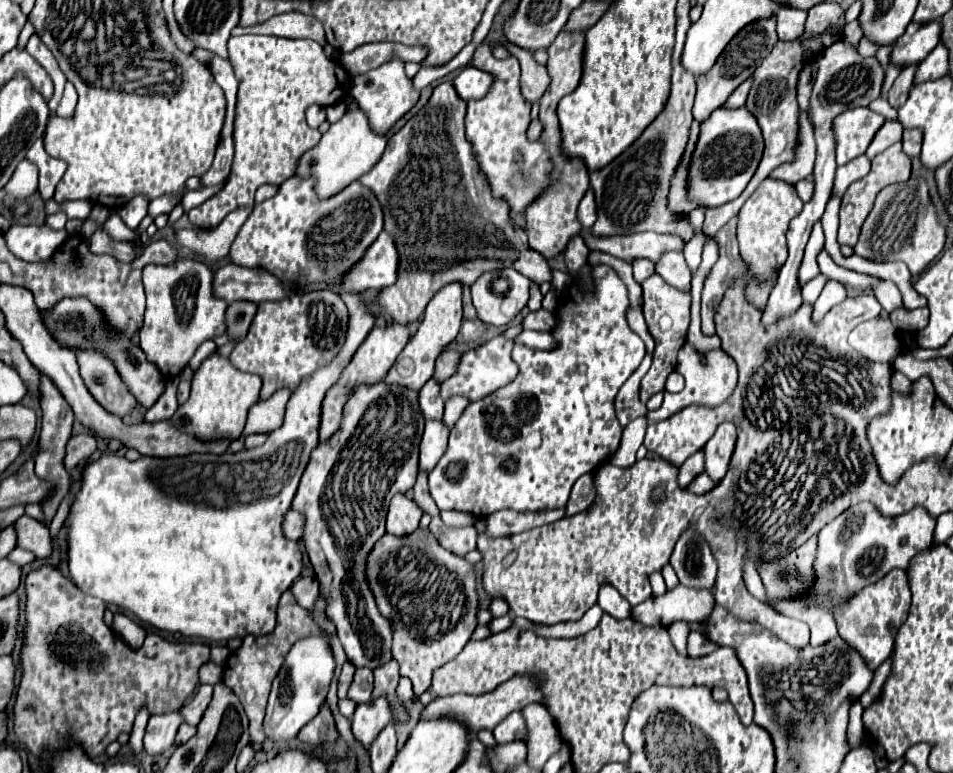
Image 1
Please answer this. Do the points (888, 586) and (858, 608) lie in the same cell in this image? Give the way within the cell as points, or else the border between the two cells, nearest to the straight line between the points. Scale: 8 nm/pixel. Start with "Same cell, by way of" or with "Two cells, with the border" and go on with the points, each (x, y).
Same cell, by way of (869, 590)

